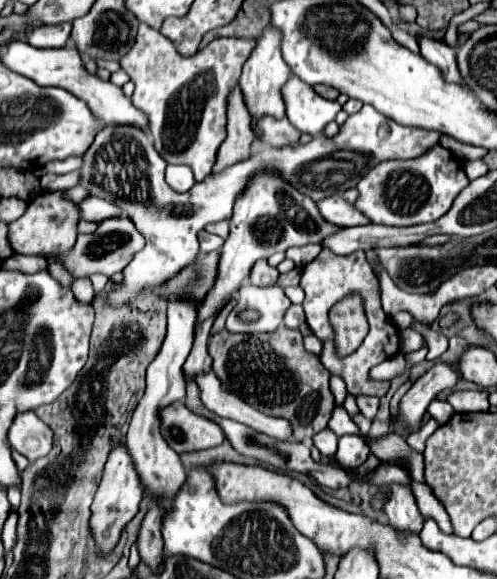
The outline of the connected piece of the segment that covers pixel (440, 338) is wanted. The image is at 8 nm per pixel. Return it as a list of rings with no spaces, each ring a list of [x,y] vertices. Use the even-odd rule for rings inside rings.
[[[417,321],[413,322],[411,328],[420,332],[423,338],[429,340],[429,351],[426,357],[427,361],[435,361],[437,357],[441,357],[441,355],[447,351],[449,343],[447,343],[447,337],[445,337],[445,335],[441,335],[441,333],[437,333],[437,331],[433,331],[430,327],[426,327]]]

